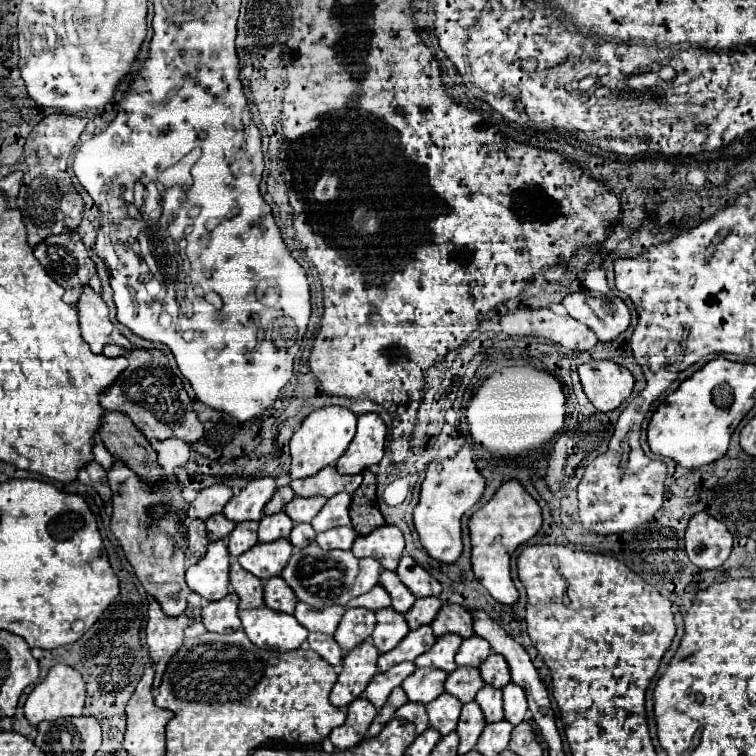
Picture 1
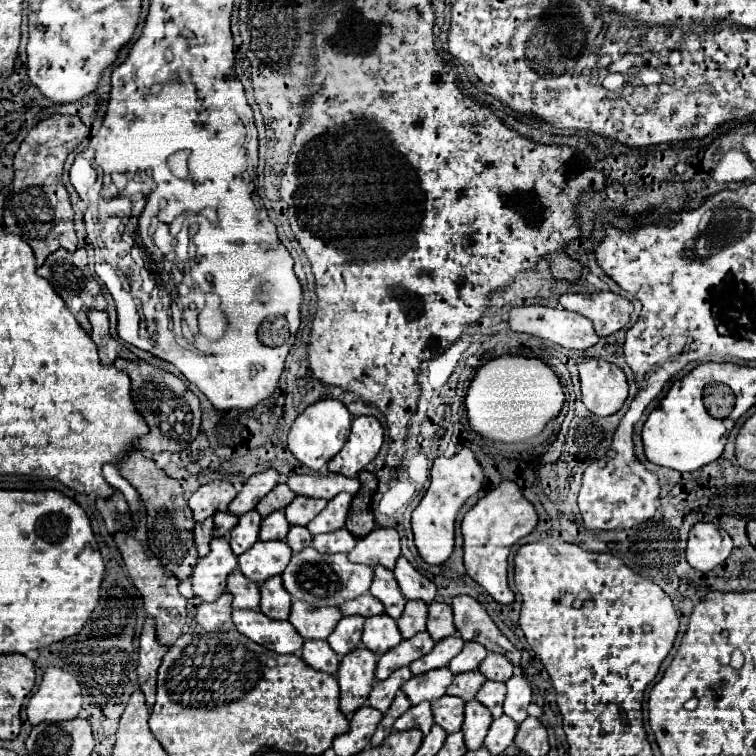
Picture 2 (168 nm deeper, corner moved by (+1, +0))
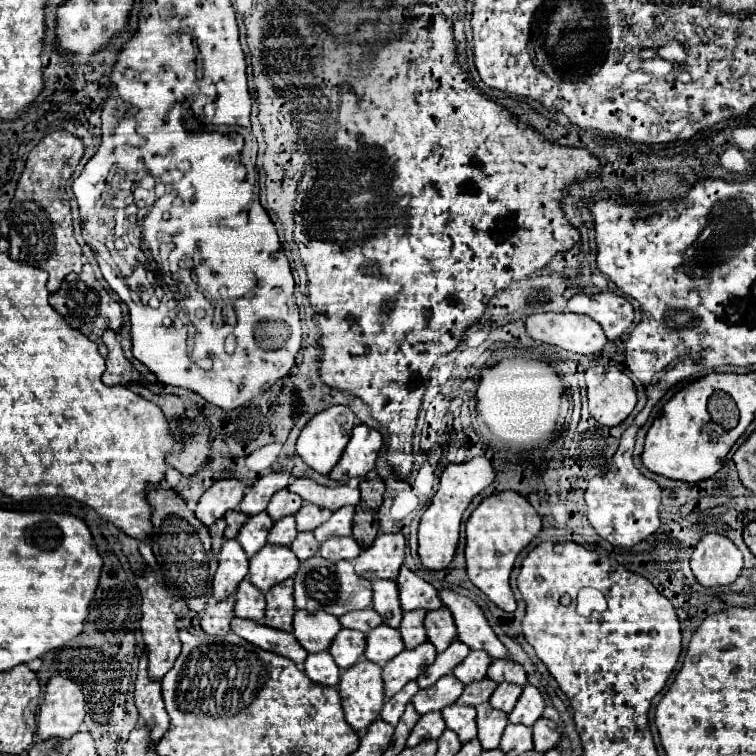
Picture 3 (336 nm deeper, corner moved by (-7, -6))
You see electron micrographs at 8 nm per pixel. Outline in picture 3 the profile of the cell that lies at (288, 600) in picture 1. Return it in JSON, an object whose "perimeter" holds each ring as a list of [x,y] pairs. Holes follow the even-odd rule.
{"perimeter":[[[286,579],[266,593],[264,625],[280,631],[292,631],[292,617],[296,613],[292,589],[294,589],[294,581]]]}

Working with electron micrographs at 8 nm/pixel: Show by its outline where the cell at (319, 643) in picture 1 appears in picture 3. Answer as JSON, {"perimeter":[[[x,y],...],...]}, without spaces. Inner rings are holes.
{"perimeter":[[[328,651],[308,655],[304,661],[304,673],[310,677],[312,683],[326,685],[326,687],[336,687],[340,677],[340,669],[334,663],[334,659],[328,657]]]}

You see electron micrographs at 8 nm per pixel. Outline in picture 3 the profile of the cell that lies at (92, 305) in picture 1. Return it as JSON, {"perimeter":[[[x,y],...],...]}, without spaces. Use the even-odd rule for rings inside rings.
{"perimeter":[[[112,331],[104,333],[104,343],[108,347],[108,361],[106,361],[106,371],[102,375],[102,383],[112,387],[112,385],[130,385],[130,383],[138,383],[140,377],[136,373],[136,369],[132,367],[132,363],[124,357],[122,347],[116,339],[116,335]]]}

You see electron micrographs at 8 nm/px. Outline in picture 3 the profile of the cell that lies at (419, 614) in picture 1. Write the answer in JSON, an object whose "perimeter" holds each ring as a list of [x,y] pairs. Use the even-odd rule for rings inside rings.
{"perimeter":[[[422,609],[404,613],[402,623],[400,623],[400,635],[402,635],[406,649],[414,649],[426,641],[426,633],[424,633],[424,625],[422,625],[424,615],[426,615],[426,611],[422,611]]]}

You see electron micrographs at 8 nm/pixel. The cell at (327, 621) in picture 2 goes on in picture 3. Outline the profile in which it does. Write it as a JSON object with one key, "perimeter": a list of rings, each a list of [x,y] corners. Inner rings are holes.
{"perimeter":[[[296,611],[292,633],[308,653],[320,653],[330,647],[340,629],[342,625],[330,613]]]}

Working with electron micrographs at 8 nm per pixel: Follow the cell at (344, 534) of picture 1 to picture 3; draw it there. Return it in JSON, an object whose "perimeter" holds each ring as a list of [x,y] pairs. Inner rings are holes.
{"perimeter":[[[330,537],[320,545],[320,555],[330,561],[340,561],[340,559],[356,559],[360,553],[360,545],[356,543],[354,537]]]}

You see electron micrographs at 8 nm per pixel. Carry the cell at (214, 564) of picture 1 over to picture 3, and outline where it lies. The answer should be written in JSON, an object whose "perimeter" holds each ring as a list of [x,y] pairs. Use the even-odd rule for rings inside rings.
{"perimeter":[[[236,539],[224,541],[222,551],[220,551],[218,571],[216,571],[214,583],[212,583],[214,599],[222,601],[224,597],[234,595],[238,583],[246,575],[248,575],[248,555],[244,553],[242,545]]]}

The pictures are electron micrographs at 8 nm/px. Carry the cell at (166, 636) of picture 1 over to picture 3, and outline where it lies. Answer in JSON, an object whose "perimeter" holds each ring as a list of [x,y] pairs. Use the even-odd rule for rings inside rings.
{"perimeter":[[[146,653],[140,659],[134,701],[136,701],[138,713],[144,721],[144,725],[150,729],[150,741],[152,741],[150,747],[154,747],[162,739],[162,735],[168,731],[170,717],[168,717],[168,713],[164,709],[164,703],[162,703],[160,683],[150,681],[150,677],[148,677],[148,657],[146,657]]]}

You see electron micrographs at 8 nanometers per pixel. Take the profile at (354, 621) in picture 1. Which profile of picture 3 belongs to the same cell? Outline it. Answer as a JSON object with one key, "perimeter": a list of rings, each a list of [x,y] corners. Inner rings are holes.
{"perimeter":[[[342,629],[334,637],[328,653],[334,657],[334,661],[340,669],[348,669],[362,657],[364,649],[366,649],[366,635],[362,631]]]}

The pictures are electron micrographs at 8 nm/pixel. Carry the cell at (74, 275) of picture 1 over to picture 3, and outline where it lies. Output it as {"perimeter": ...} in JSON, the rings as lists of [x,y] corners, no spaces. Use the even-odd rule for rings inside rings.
{"perimeter":[[[86,263],[82,273],[70,273],[60,291],[50,295],[50,305],[66,319],[66,323],[72,327],[72,329],[78,329],[80,333],[84,333],[88,339],[92,339],[94,343],[100,345],[100,351],[106,353],[106,347],[102,343],[102,333],[106,329],[112,329],[114,333],[120,333],[122,329],[122,309],[120,305],[110,297],[110,293],[102,287],[102,283],[94,277],[94,271],[92,271],[92,265]]]}

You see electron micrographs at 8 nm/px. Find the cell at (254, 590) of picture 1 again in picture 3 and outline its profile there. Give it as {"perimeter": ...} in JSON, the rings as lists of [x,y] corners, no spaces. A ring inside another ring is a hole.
{"perimeter":[[[246,577],[240,585],[238,585],[238,593],[236,593],[236,605],[234,605],[234,615],[240,619],[252,619],[252,621],[260,621],[264,617],[264,595],[250,583],[250,579]]]}

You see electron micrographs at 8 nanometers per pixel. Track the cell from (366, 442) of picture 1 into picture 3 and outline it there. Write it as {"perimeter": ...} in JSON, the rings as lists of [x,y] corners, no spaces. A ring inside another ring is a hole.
{"perimeter":[[[356,425],[340,461],[334,465],[328,477],[334,481],[364,477],[370,469],[374,469],[380,447],[382,447],[382,435],[376,429]]]}

